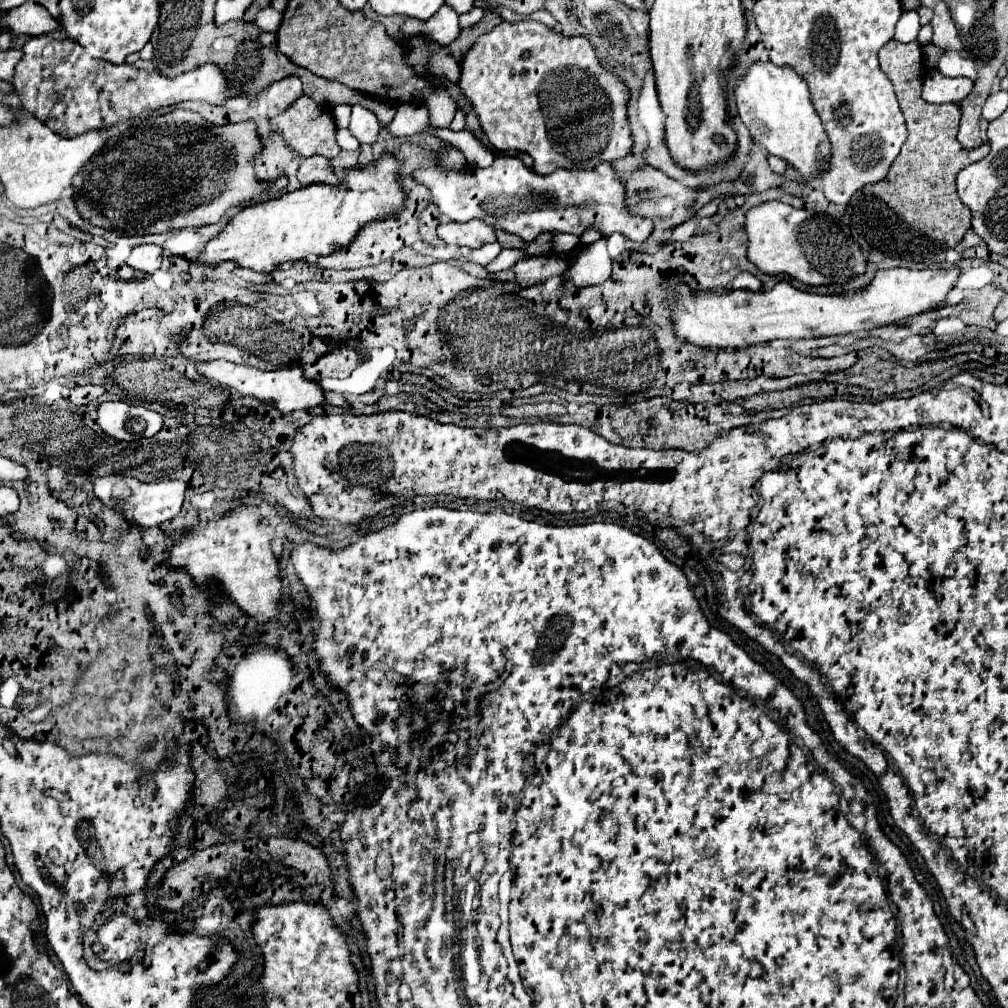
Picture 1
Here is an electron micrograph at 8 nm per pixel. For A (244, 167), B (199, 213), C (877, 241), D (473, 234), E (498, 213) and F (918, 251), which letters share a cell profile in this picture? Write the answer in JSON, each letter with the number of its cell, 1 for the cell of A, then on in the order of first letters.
{"A":1,"B":1,"C":2,"D":3,"E":4,"F":2}

